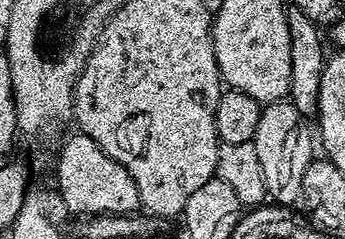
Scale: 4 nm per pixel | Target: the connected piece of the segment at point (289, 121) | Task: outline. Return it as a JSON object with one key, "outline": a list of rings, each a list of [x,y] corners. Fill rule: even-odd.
{"outline":[[[290,101],[267,104],[258,117],[258,129],[254,129],[252,144],[254,149],[258,149],[262,177],[266,180],[266,193],[273,203],[295,204],[302,193],[302,177],[306,173],[306,165],[310,165],[314,158],[314,135],[308,132],[304,123],[307,123],[305,116],[300,115]]]}

